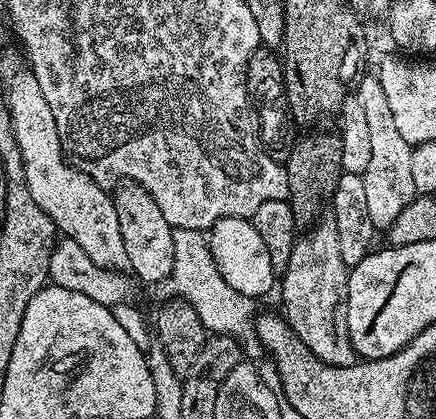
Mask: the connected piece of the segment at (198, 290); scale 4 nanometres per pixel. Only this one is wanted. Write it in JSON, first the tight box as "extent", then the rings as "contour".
{"extent":[170,229,262,360],"contour":[[[174,229],[172,236],[172,272],[170,285],[175,289],[177,297],[185,299],[196,309],[209,333],[226,334],[240,343],[243,355],[256,360],[262,354],[262,345],[255,331],[259,303],[257,299],[236,292],[226,280],[220,276],[211,258],[211,250],[207,235],[196,229]]]}

